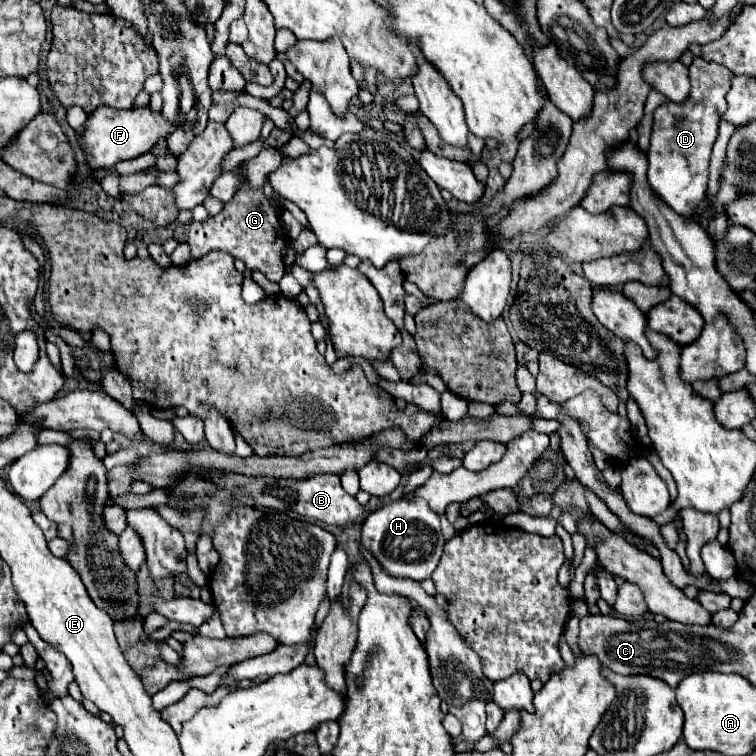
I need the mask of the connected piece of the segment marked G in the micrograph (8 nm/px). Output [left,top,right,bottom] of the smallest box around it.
[187,182,289,282]

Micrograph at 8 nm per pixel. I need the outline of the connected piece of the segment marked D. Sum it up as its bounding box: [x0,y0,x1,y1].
[647,56,731,216]

